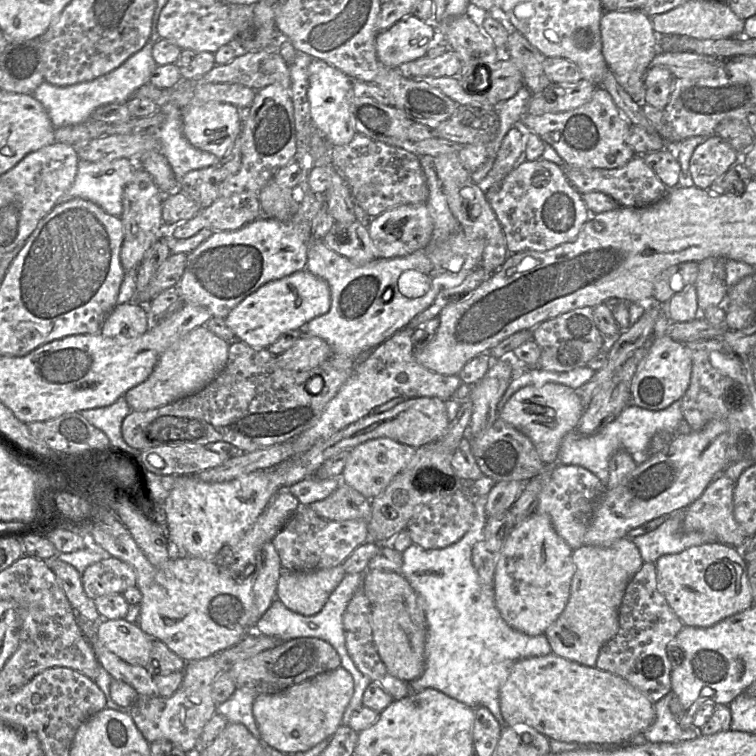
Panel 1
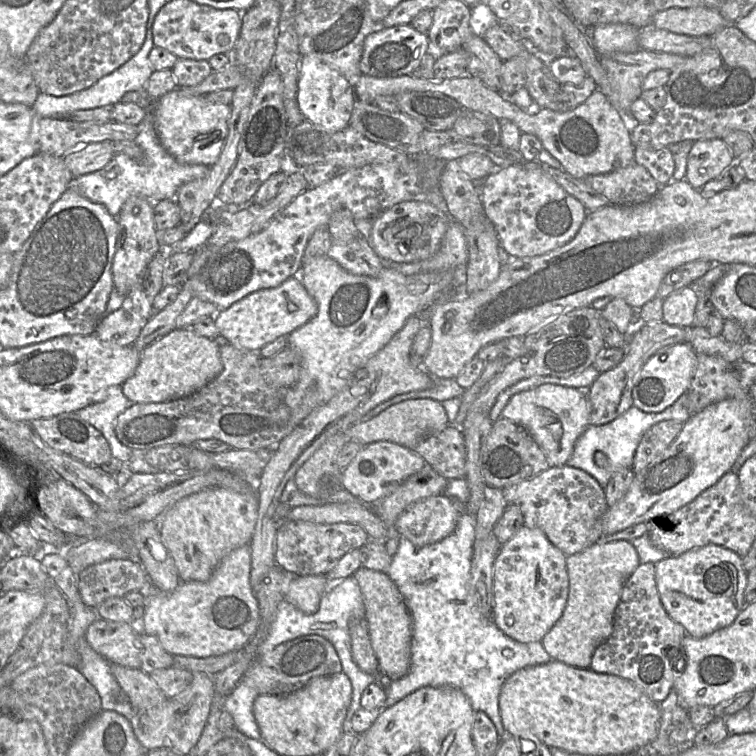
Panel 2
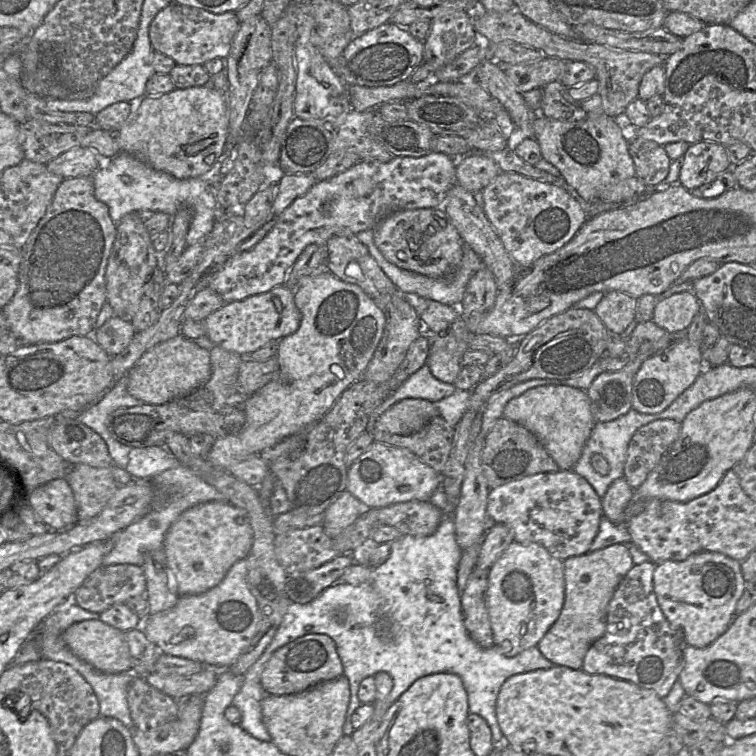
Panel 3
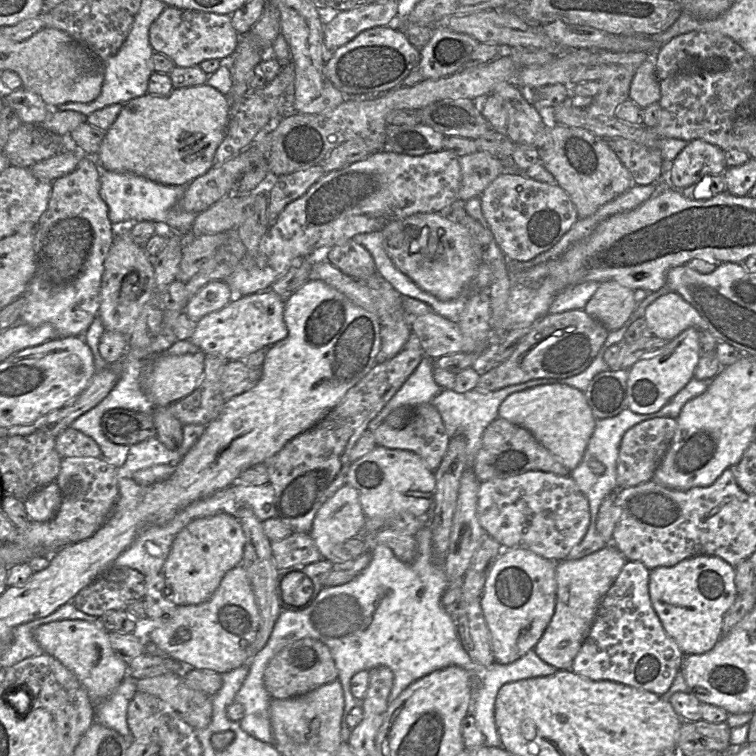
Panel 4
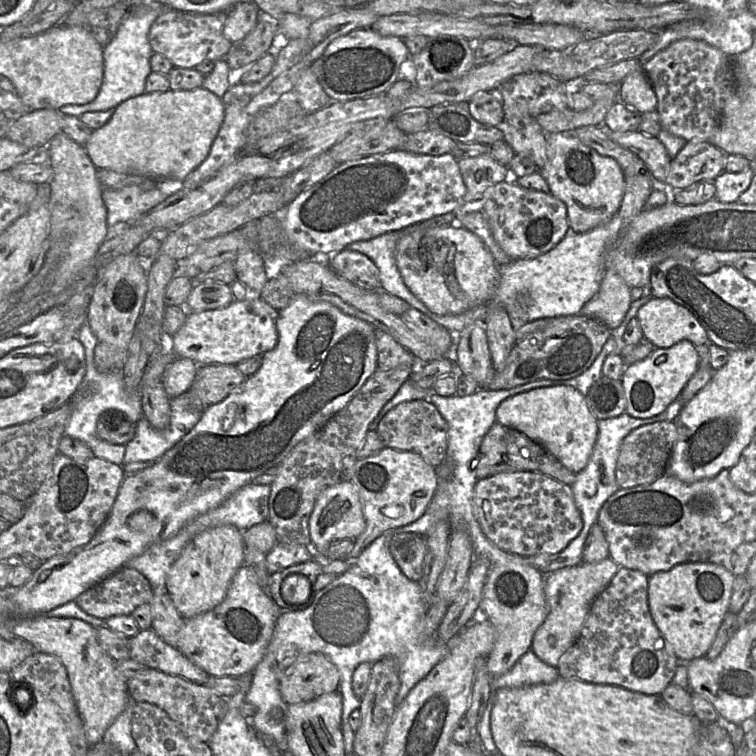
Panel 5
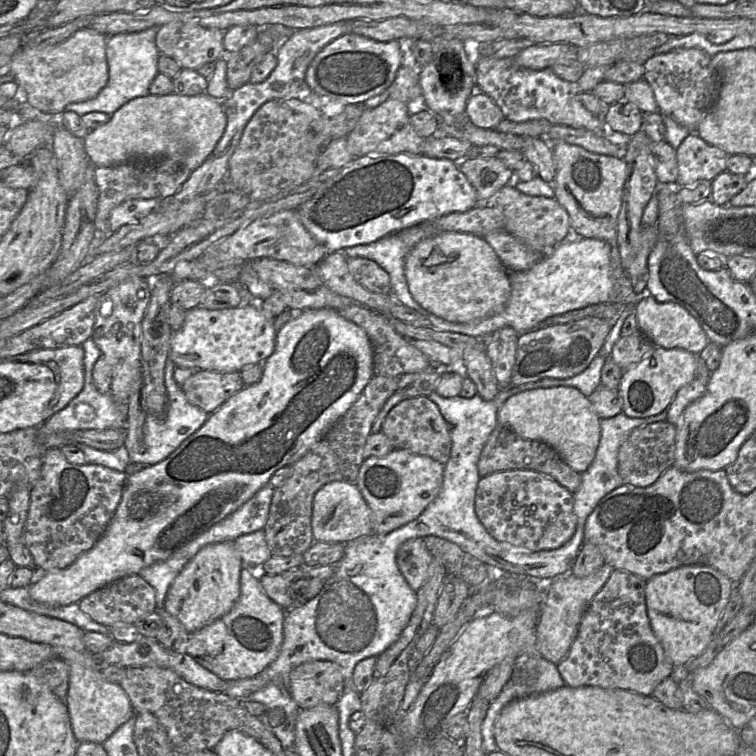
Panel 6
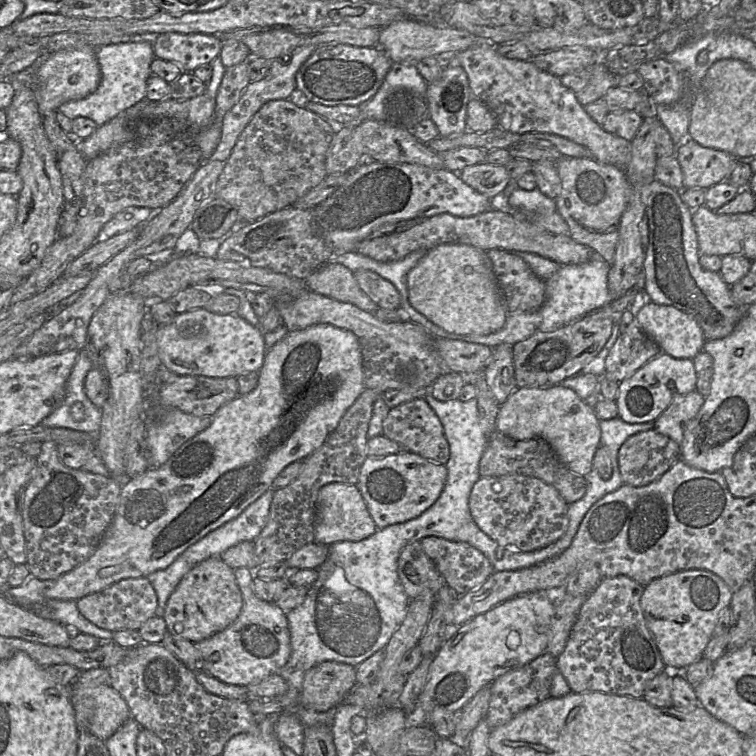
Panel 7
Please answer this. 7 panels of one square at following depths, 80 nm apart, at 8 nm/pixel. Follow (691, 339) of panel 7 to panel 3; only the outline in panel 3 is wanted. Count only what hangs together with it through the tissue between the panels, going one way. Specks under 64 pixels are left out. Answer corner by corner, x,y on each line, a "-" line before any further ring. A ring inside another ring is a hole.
684,291
660,300
652,321
668,333
676,333
687,329
700,312
701,304
695,294

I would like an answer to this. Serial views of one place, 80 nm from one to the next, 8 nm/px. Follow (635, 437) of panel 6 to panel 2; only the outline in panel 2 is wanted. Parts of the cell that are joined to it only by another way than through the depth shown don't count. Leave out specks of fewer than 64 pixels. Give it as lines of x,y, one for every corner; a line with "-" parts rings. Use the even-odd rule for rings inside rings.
664,420
653,425
642,436
631,470
636,474
659,457
680,433
684,423

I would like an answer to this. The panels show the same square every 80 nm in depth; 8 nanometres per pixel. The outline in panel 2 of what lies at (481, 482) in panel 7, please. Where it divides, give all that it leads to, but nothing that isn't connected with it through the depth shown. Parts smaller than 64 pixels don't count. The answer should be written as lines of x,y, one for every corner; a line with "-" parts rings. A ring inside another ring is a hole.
568,465
550,467
530,480
502,489
508,505
518,505
523,514
523,525
540,529
549,541
566,556
581,552
602,539
602,522
607,511
604,489
595,478
583,470

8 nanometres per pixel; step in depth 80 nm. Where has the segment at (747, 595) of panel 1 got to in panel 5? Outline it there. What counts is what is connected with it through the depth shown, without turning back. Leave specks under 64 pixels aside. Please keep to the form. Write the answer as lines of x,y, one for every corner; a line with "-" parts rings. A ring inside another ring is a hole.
687,562
649,576
648,607
657,629
679,662
705,657
728,612
735,576
713,563

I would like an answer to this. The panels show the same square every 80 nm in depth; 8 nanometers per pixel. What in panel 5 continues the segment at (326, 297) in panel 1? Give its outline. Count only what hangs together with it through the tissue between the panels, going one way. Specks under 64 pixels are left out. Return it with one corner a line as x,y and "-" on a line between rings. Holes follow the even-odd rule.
252,294
241,301
233,300
223,308
201,312
187,311
184,325
172,337
172,349
178,358
189,358
198,365
238,363
272,350
278,342
278,311

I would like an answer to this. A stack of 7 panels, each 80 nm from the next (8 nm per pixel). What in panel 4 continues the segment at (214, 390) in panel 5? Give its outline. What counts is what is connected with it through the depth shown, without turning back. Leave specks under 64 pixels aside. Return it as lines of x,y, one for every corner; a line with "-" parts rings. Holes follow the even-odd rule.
241,360
228,361
220,378
221,394
224,400
252,389
262,376
262,368
247,367

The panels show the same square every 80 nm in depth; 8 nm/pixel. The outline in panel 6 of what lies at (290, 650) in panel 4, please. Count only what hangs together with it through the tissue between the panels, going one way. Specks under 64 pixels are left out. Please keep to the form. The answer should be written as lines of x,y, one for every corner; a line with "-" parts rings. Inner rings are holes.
308,661
297,666
290,673
290,695
300,709
309,709
321,704
336,705
343,688
344,677
341,667
331,661

